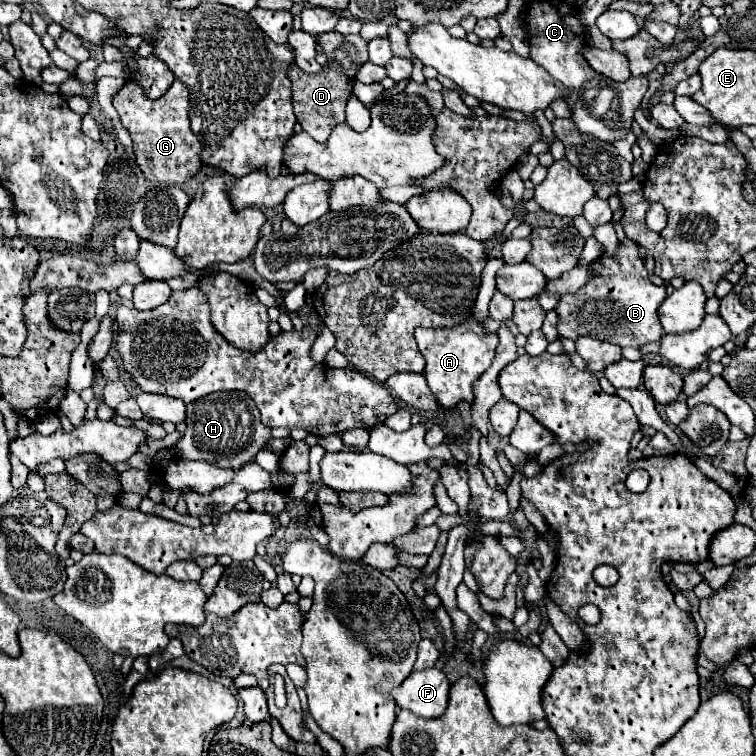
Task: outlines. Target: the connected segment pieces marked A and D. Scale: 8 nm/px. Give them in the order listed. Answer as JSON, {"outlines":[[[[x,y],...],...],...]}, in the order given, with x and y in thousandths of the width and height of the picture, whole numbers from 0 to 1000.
{"outlines":[[[[627,418],[601,434],[550,434],[550,452],[563,476],[561,500],[566,513],[587,540],[601,540],[608,529],[624,532],[624,505],[651,481],[659,458],[659,442],[643,442],[640,429]]],[[[386,87],[384,95],[384,108],[386,108],[386,135],[389,135],[389,151],[394,161],[399,164],[402,175],[407,175],[415,185],[431,188],[439,169],[450,161],[455,161],[455,143],[458,132],[466,124],[466,103],[455,101],[452,95],[429,90],[418,98],[399,95],[397,90]]]]}

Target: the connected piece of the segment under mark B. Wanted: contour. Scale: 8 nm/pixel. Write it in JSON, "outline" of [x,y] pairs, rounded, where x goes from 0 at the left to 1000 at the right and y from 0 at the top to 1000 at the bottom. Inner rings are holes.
{"outline":[[[825,317],[815,339],[796,336],[788,352],[788,365],[778,370],[772,381],[762,389],[746,389],[735,402],[738,415],[738,442],[754,450],[767,444],[780,444],[817,458],[849,460],[857,452],[873,450],[876,431],[870,426],[870,405],[881,394],[881,381],[860,373],[852,347],[847,341],[844,325],[836,317]],[[794,357],[812,357],[810,365],[794,365]]]}

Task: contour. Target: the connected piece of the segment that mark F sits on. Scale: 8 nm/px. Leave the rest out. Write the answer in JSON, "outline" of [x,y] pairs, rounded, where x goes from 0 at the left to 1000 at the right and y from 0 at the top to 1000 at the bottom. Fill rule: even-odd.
{"outline":[[[569,884],[545,889],[526,910],[519,913],[519,921],[529,937],[537,937],[558,950],[579,950],[590,942],[593,934],[595,902],[587,886]]]}

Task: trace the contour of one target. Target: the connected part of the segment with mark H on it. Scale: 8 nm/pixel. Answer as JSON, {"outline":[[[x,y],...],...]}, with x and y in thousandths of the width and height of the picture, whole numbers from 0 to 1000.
{"outline":[[[299,516],[249,534],[246,571],[233,585],[230,595],[243,608],[270,608],[275,614],[288,614],[291,619],[315,622],[325,611],[336,608],[354,579],[357,566],[344,558],[344,545],[336,529],[320,516]]]}

